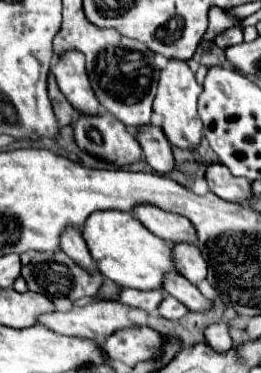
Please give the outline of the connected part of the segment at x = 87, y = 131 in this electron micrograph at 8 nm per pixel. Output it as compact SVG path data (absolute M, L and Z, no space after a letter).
M108 112L98 116L80 114L80 118L74 122L74 138L80 150L86 150L92 156L96 154L98 158L116 166L142 160L142 150L138 148L134 136Z

